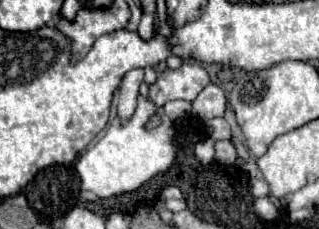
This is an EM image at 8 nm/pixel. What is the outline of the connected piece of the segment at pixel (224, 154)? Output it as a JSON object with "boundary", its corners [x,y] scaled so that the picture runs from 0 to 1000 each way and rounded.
{"boundary":[[[683,611],[671,629],[671,664],[677,664],[677,699],[690,716],[708,716],[708,725],[727,725],[740,707],[740,646],[727,620],[715,611]]]}

